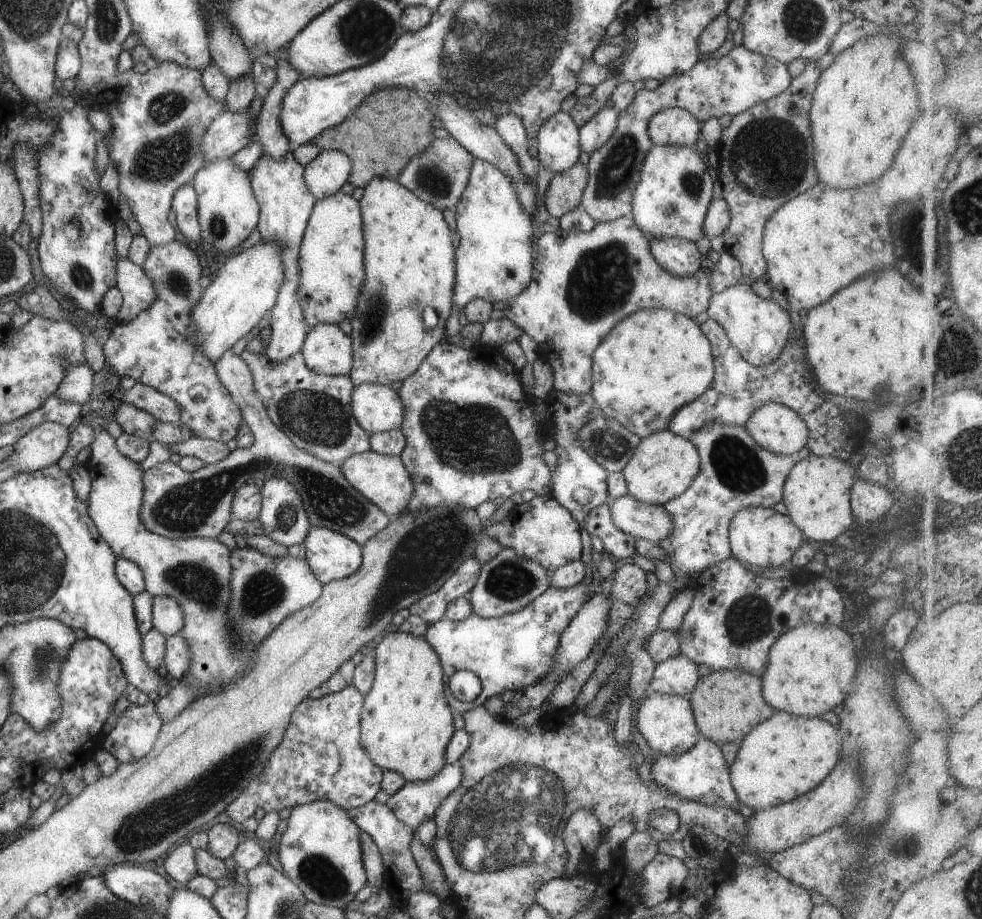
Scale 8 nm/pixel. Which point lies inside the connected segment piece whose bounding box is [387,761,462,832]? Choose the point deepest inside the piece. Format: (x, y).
(416, 802)

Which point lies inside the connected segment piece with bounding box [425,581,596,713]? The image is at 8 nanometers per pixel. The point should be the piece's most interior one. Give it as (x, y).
(511, 652)

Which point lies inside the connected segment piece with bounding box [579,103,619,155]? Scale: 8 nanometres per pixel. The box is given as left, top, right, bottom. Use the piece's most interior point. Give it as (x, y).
(592, 136)

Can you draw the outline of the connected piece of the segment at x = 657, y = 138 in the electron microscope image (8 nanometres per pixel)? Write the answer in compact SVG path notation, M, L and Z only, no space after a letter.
M671 107L650 118L648 131L654 145L696 146L701 123L686 109Z

